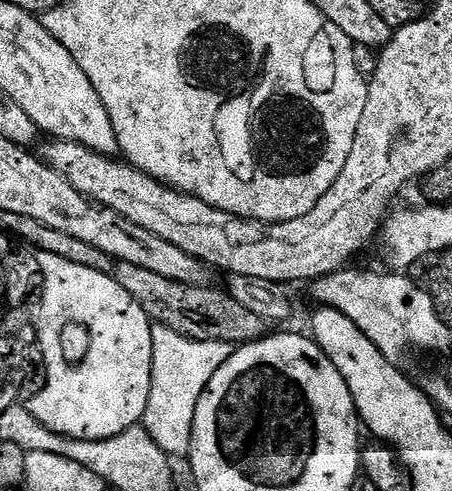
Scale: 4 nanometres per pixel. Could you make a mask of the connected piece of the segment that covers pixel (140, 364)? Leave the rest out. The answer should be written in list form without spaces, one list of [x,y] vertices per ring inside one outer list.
[[[43,256],[43,273],[47,279],[45,303],[41,309],[41,323],[39,336],[45,345],[47,356],[47,382],[43,389],[37,391],[35,400],[31,400],[31,416],[39,420],[53,434],[62,434],[68,438],[79,440],[107,440],[111,436],[119,436],[127,428],[138,425],[145,417],[147,400],[151,396],[151,368],[153,367],[153,328],[154,323],[149,321],[147,312],[135,304],[131,292],[123,288],[113,274],[95,272],[95,268],[83,268],[83,264],[71,264],[71,260],[63,260],[63,256]]]

